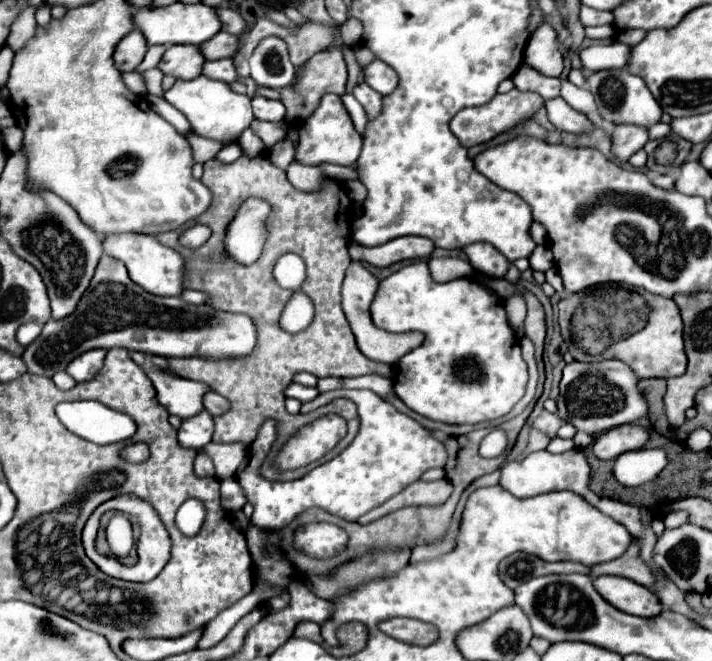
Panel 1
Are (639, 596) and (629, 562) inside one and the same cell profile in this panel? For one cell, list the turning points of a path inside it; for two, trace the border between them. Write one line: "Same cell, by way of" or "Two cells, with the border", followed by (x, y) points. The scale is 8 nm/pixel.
Two cells, with the border (593, 578), (602, 575), (622, 576), (623, 578), (633, 580), (637, 584), (641, 584), (641, 586), (654, 589)

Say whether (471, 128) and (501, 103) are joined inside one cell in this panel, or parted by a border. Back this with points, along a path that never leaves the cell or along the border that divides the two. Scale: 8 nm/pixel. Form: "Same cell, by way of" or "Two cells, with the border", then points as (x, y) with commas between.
Same cell, by way of (485, 117)

